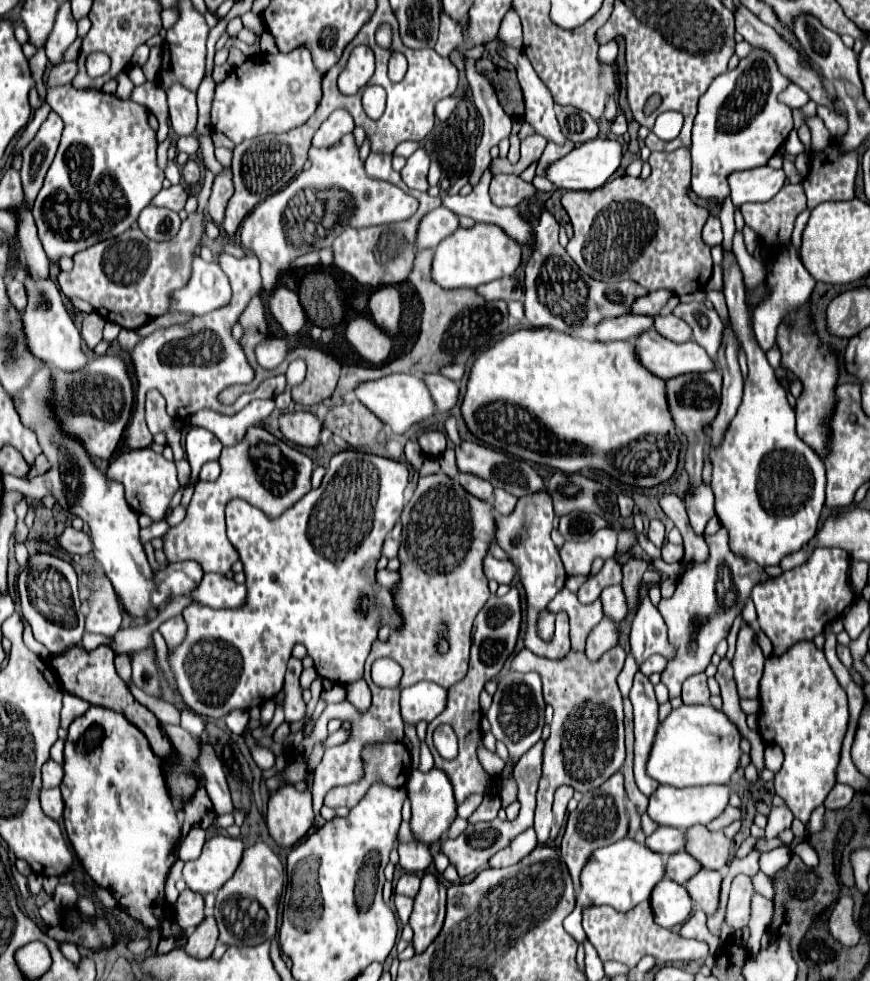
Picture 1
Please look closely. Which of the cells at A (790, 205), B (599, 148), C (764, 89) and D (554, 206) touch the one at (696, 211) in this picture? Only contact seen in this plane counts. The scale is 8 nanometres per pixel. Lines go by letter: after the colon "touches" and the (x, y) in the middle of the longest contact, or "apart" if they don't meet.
A: apart
B: touches (588, 190)
C: touches (690, 168)
D: touches (567, 214)

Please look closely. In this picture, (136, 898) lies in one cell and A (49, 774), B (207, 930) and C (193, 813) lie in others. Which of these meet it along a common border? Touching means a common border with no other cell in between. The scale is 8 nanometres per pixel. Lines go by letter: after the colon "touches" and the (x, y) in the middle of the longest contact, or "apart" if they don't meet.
A: touches (63, 775)
B: apart
C: touches (179, 837)

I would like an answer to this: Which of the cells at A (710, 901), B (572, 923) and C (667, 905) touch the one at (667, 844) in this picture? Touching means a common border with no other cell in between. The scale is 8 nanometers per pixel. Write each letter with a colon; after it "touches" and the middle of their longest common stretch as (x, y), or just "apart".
A: apart
B: touches (654, 850)
C: apart

